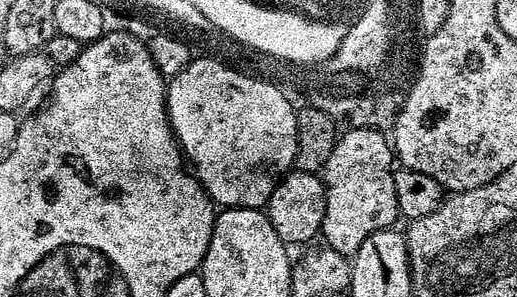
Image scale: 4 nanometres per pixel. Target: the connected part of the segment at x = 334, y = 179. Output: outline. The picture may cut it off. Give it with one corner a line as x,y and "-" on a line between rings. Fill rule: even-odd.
346,129
339,134
336,149
332,149
332,157
321,172
326,185
326,212
320,235
325,246
352,257
372,233
387,230
393,224
390,222
399,218
392,170
395,163
391,140
383,132

